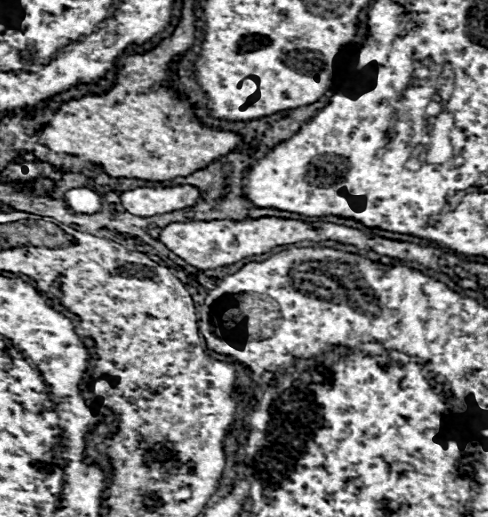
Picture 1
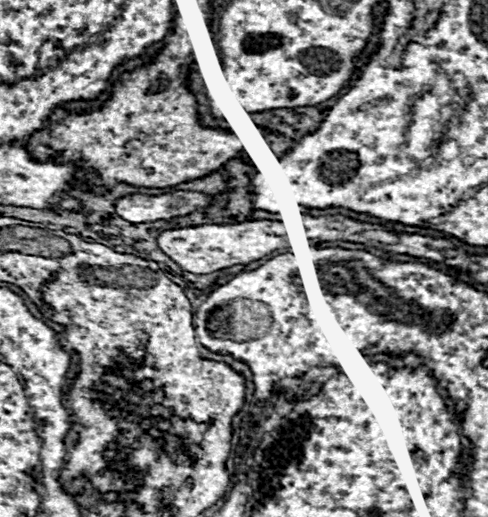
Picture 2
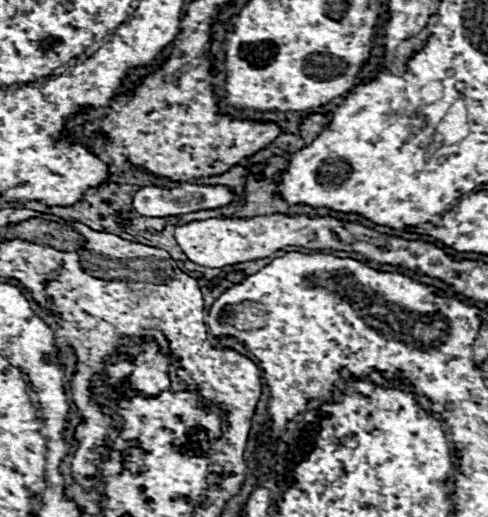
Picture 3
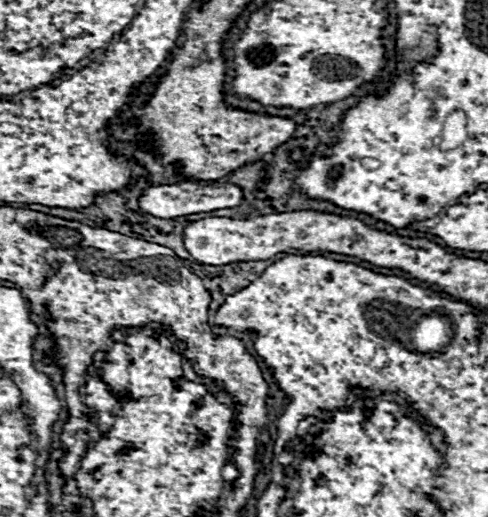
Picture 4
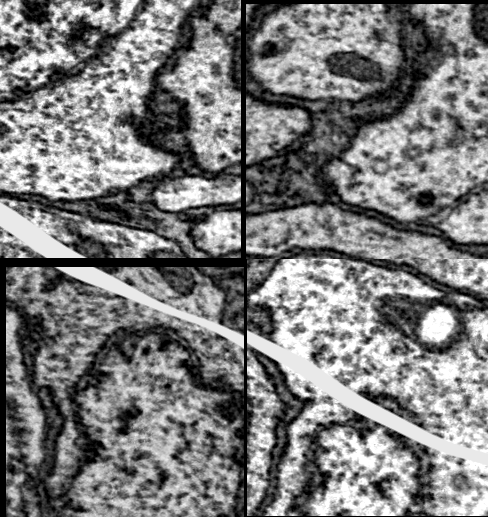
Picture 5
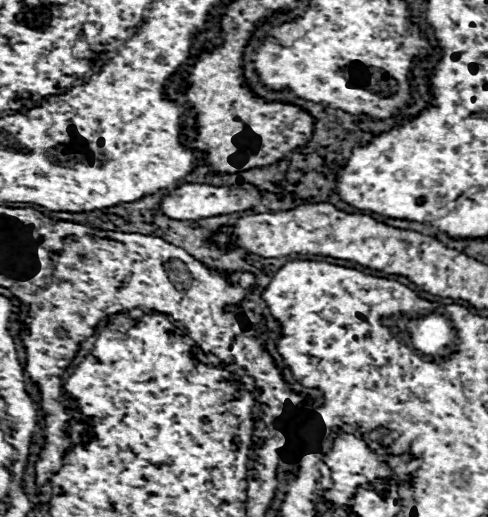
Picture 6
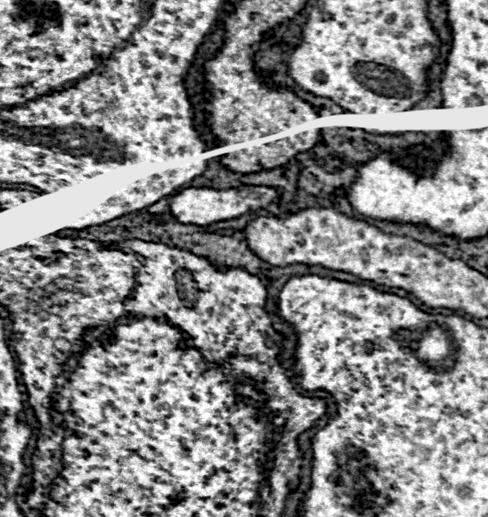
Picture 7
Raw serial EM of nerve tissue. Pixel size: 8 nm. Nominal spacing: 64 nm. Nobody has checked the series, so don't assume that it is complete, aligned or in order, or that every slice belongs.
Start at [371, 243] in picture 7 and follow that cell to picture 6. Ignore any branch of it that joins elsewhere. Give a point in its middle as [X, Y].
[318, 229]

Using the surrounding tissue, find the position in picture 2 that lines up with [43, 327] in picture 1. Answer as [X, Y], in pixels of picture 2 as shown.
[34, 332]

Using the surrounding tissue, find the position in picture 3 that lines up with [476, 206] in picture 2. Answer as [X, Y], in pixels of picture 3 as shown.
[466, 212]

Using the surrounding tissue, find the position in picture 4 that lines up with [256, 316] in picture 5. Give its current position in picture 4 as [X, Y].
[252, 322]

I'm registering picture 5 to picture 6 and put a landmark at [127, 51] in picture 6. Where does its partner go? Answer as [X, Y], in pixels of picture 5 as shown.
[126, 46]

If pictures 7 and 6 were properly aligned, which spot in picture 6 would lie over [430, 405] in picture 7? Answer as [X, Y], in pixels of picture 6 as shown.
[428, 394]

